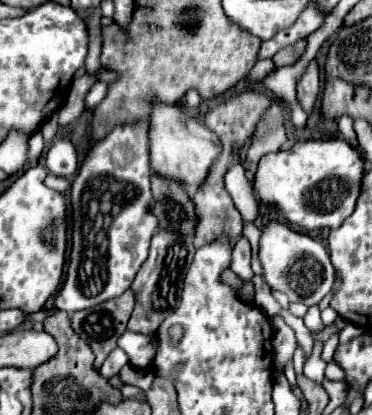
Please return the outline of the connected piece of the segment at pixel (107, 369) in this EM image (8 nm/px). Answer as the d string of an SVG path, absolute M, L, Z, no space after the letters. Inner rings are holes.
M113 349L113 353L105 359L105 363L103 363L103 367L101 367L101 375L103 377L113 377L113 375L117 375L119 371L121 371L121 367L123 365L127 365L129 363L129 357L125 355L125 351L123 349Z

